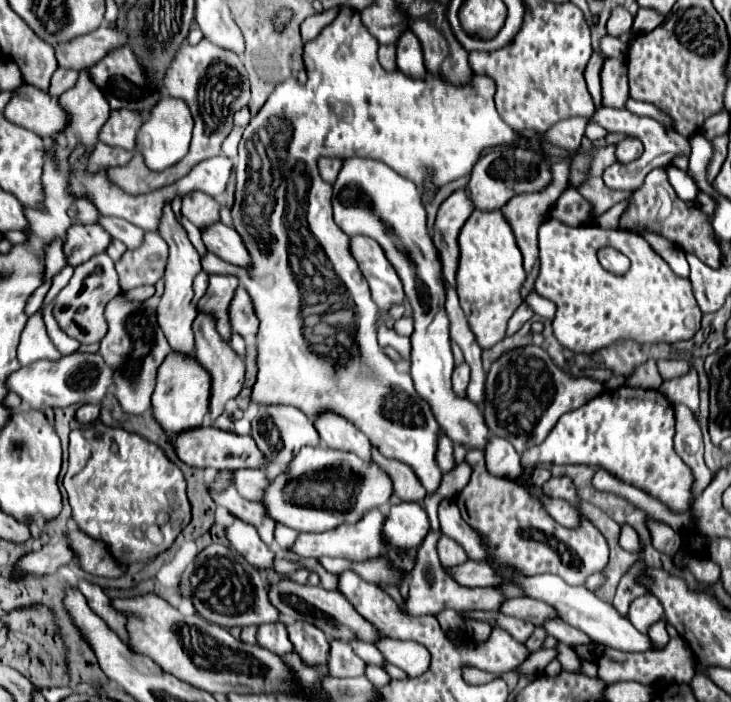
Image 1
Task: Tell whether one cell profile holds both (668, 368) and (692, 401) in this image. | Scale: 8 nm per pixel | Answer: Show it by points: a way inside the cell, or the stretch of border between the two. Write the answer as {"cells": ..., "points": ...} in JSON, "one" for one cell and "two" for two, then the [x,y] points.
{"cells":"two","points":[[663,381],[670,381],[674,378],[679,378],[680,376],[683,376],[688,370],[690,370],[691,367]]}

